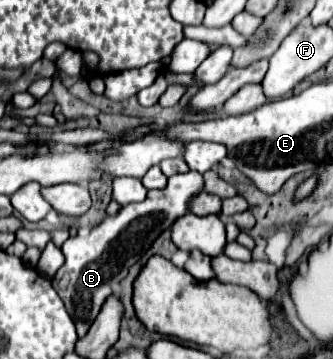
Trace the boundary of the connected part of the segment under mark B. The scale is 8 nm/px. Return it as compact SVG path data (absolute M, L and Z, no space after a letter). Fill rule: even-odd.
M188 171L182 175L172 175L164 189L148 191L148 197L142 203L124 205L114 217L106 217L88 235L74 235L64 241L64 245L74 245L74 251L66 253L66 263L54 275L52 285L66 303L66 309L76 323L78 337L88 333L106 297L114 293L116 285L128 275L130 267L140 261L146 247L152 245L164 229L172 227L176 219L190 211L190 201L202 193L202 189L204 179L200 173Z

